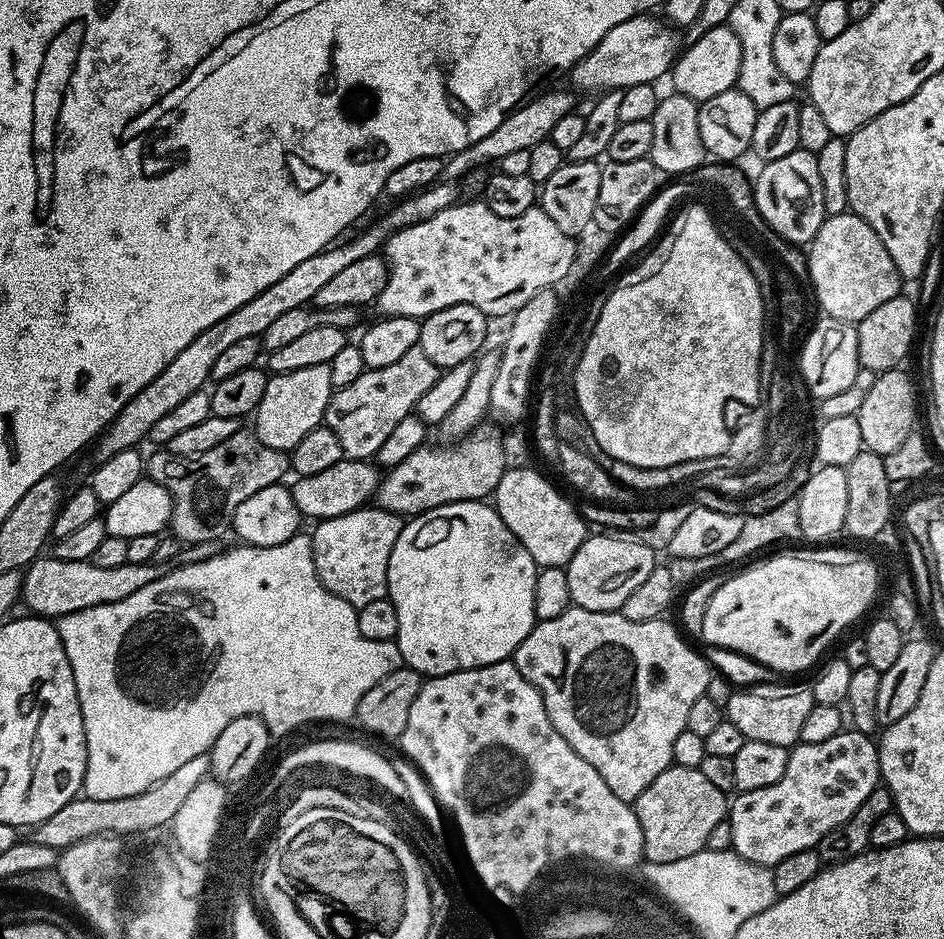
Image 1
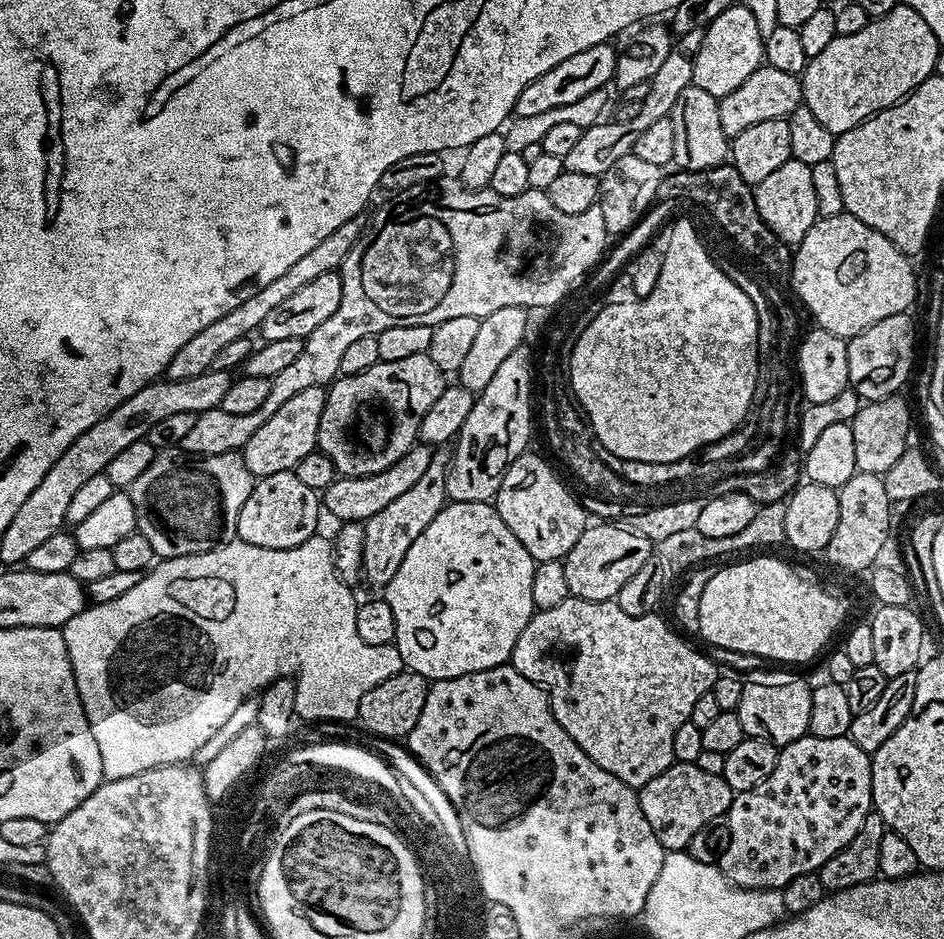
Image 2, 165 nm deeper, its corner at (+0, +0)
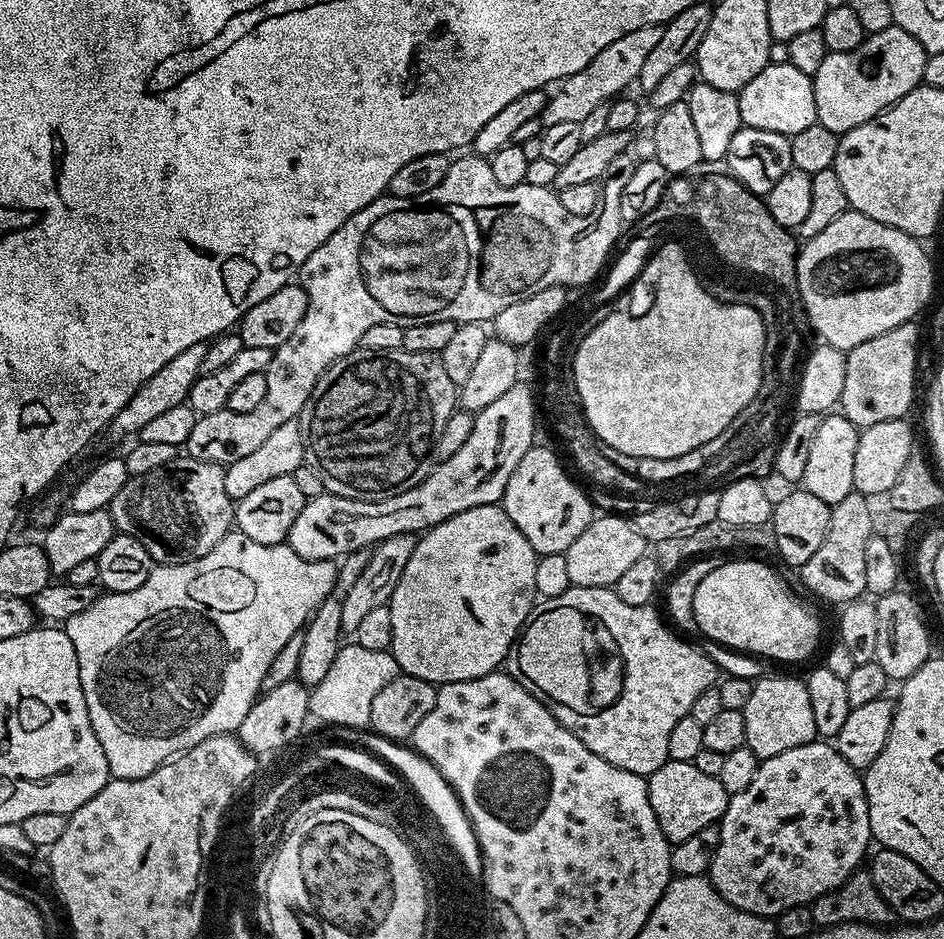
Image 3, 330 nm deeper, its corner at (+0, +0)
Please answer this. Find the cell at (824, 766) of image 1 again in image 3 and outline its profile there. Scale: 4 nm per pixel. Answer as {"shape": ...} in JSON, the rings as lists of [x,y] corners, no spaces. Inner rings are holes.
{"shape":[[[820,738],[761,760],[754,782],[729,799],[718,827],[718,850],[707,871],[716,893],[738,910],[773,918],[790,906],[811,905],[822,894],[840,888],[863,860],[865,863],[868,844],[873,843],[861,773],[838,754],[836,747]]]}

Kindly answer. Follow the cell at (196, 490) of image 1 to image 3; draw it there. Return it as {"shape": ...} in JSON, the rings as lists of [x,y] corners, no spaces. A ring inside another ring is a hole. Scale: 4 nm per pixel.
{"shape":[[[180,454],[150,474],[129,476],[110,505],[117,533],[141,540],[157,565],[185,564],[210,554],[234,528],[234,502],[226,494],[224,469],[225,465]]]}

